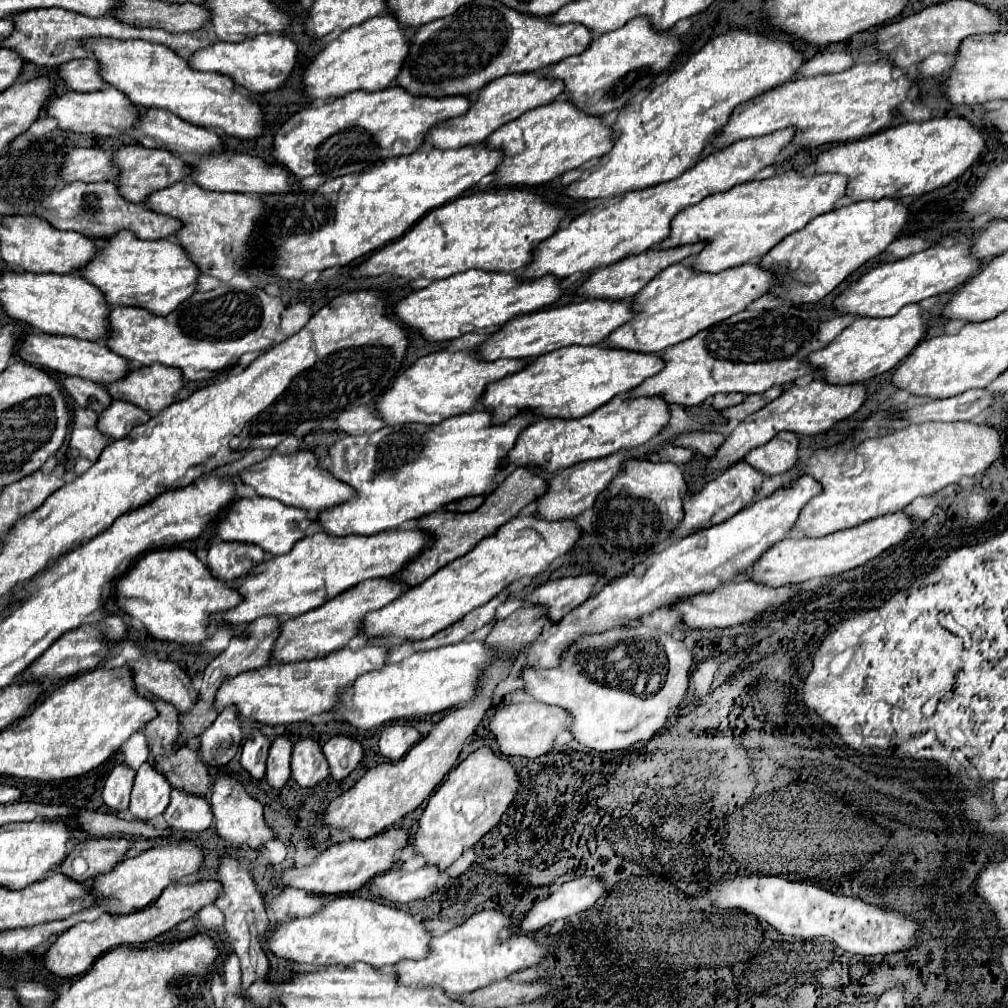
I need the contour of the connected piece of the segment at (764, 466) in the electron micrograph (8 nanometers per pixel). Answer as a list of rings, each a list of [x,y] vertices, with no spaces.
[[[781,432],[767,444],[753,448],[745,458],[763,474],[785,474],[799,460],[799,438],[793,432]]]

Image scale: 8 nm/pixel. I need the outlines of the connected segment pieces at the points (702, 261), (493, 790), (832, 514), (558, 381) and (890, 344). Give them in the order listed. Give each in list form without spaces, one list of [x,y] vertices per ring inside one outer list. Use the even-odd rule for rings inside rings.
[[[789,170],[773,178],[733,186],[727,192],[703,198],[697,206],[685,210],[685,214],[679,214],[673,220],[669,242],[663,242],[659,248],[705,240],[707,246],[693,260],[693,268],[713,274],[745,262],[755,262],[775,248],[785,236],[801,230],[819,214],[833,210],[845,198],[847,184],[849,178],[843,174],[803,174]]]
[[[489,746],[471,752],[431,794],[419,820],[419,830],[413,838],[415,852],[423,854],[427,864],[437,864],[445,870],[463,854],[465,848],[479,842],[491,828],[497,826],[501,816],[517,798],[519,788],[519,774],[505,756],[493,752]]]
[[[973,422],[911,424],[885,438],[869,438],[853,450],[845,450],[845,444],[821,448],[809,460],[799,462],[799,470],[813,474],[823,484],[823,492],[801,510],[795,530],[819,538],[903,510],[917,496],[933,496],[963,476],[985,472],[1001,458],[1001,452],[1003,442],[997,428]]]
[[[603,344],[565,346],[535,358],[525,370],[489,384],[481,406],[495,414],[495,422],[505,422],[523,408],[531,408],[539,416],[577,418],[597,410],[617,394],[635,390],[635,386],[645,382],[649,376],[661,372],[663,366],[665,360],[661,354],[609,348]]]
[[[909,304],[895,316],[857,318],[833,342],[829,342],[825,350],[811,354],[809,362],[823,372],[827,382],[863,382],[891,370],[895,364],[907,358],[911,350],[925,338],[925,334],[927,322],[923,318],[923,308],[919,304]]]

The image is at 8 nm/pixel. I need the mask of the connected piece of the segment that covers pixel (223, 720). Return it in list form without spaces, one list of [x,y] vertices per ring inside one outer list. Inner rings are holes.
[[[227,706],[223,712],[219,712],[217,720],[201,734],[199,754],[205,764],[223,766],[235,756],[241,740],[243,734],[239,726],[237,708]]]

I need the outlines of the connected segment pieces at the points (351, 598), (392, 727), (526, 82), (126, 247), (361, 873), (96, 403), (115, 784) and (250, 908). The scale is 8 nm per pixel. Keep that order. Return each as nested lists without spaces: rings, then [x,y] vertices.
[[[379,578],[373,582],[361,582],[347,594],[341,594],[341,598],[333,598],[333,602],[327,602],[311,612],[305,612],[297,618],[289,618],[281,626],[281,638],[277,638],[273,654],[275,660],[281,662],[295,662],[295,660],[313,660],[323,658],[335,650],[345,648],[351,638],[361,634],[363,618],[367,612],[379,610],[399,598],[409,586],[405,582],[397,582],[393,578]]]
[[[387,724],[379,738],[379,752],[389,760],[399,760],[419,742],[419,730],[403,724]]]
[[[531,72],[531,74],[509,74],[505,78],[497,78],[497,80],[489,82],[489,86],[485,86],[485,88],[479,90],[477,100],[469,108],[467,114],[437,124],[429,132],[429,136],[425,138],[425,142],[431,142],[435,148],[441,148],[441,150],[481,144],[495,130],[499,130],[501,126],[505,126],[507,122],[519,118],[527,110],[533,110],[537,106],[545,106],[549,102],[553,102],[563,92],[565,92],[565,82],[559,82],[557,78],[547,78],[547,76],[535,74],[535,72]]]
[[[125,230],[101,246],[97,258],[81,270],[81,276],[101,288],[111,306],[139,306],[153,314],[167,316],[197,292],[201,272],[175,240],[141,240]]]
[[[391,828],[377,836],[371,836],[367,840],[349,840],[337,846],[331,846],[325,850],[309,868],[303,870],[289,870],[281,876],[283,886],[295,886],[305,892],[313,894],[345,894],[355,892],[367,882],[371,882],[375,876],[395,868],[397,864],[397,852],[407,848],[411,844],[409,830],[405,828]]]
[[[65,378],[63,390],[71,396],[77,408],[93,410],[97,414],[101,414],[101,410],[107,410],[113,402],[111,394],[107,394],[107,390],[101,384],[95,384],[83,378]]]
[[[117,764],[107,780],[105,780],[105,788],[103,788],[103,802],[111,808],[111,810],[125,810],[129,806],[129,794],[133,788],[133,778],[135,778],[135,770],[129,768],[127,764]]]
[[[223,858],[219,864],[219,876],[217,876],[223,884],[223,892],[221,896],[215,900],[215,906],[225,914],[225,928],[229,932],[231,938],[231,946],[235,950],[235,954],[241,960],[241,972],[243,972],[243,992],[251,988],[253,982],[259,980],[267,980],[269,978],[269,958],[263,950],[265,938],[269,936],[269,918],[267,918],[267,910],[265,910],[265,898],[261,894],[261,890],[257,888],[255,880],[251,878],[251,874],[239,866],[239,862],[235,858]]]

